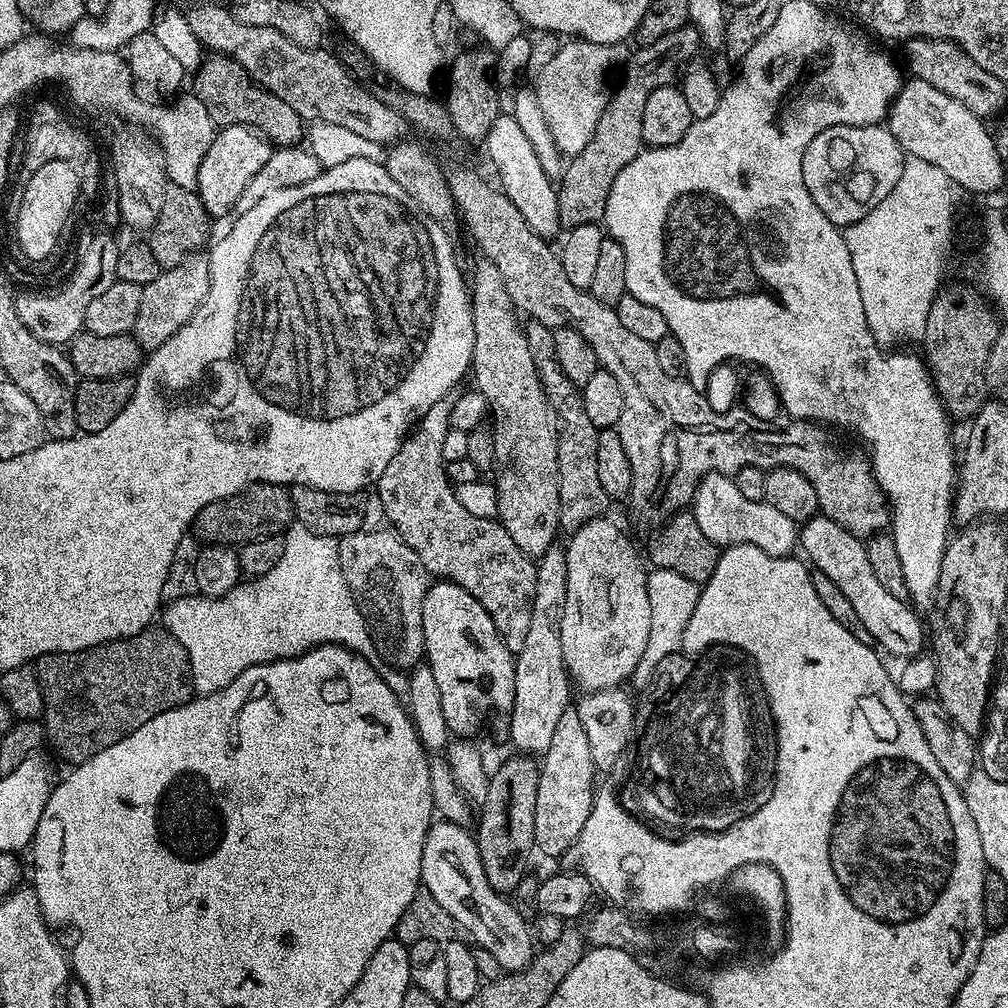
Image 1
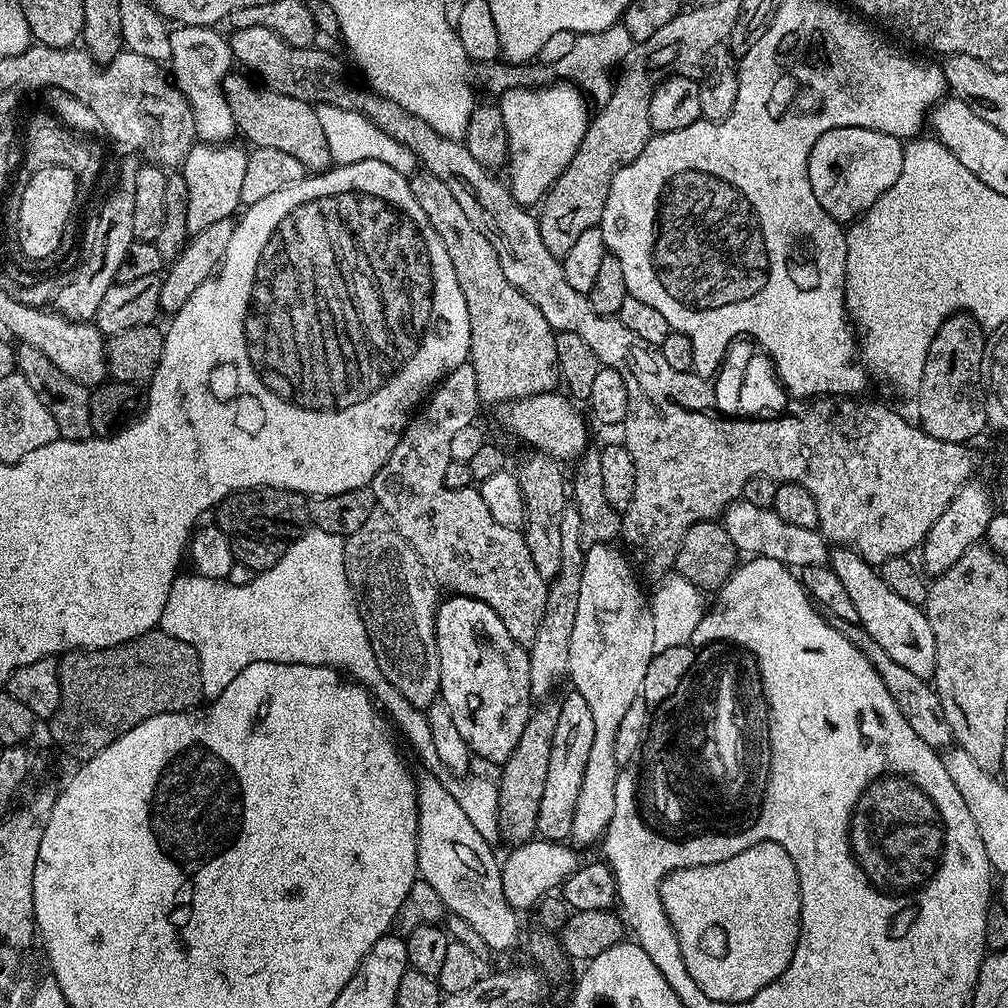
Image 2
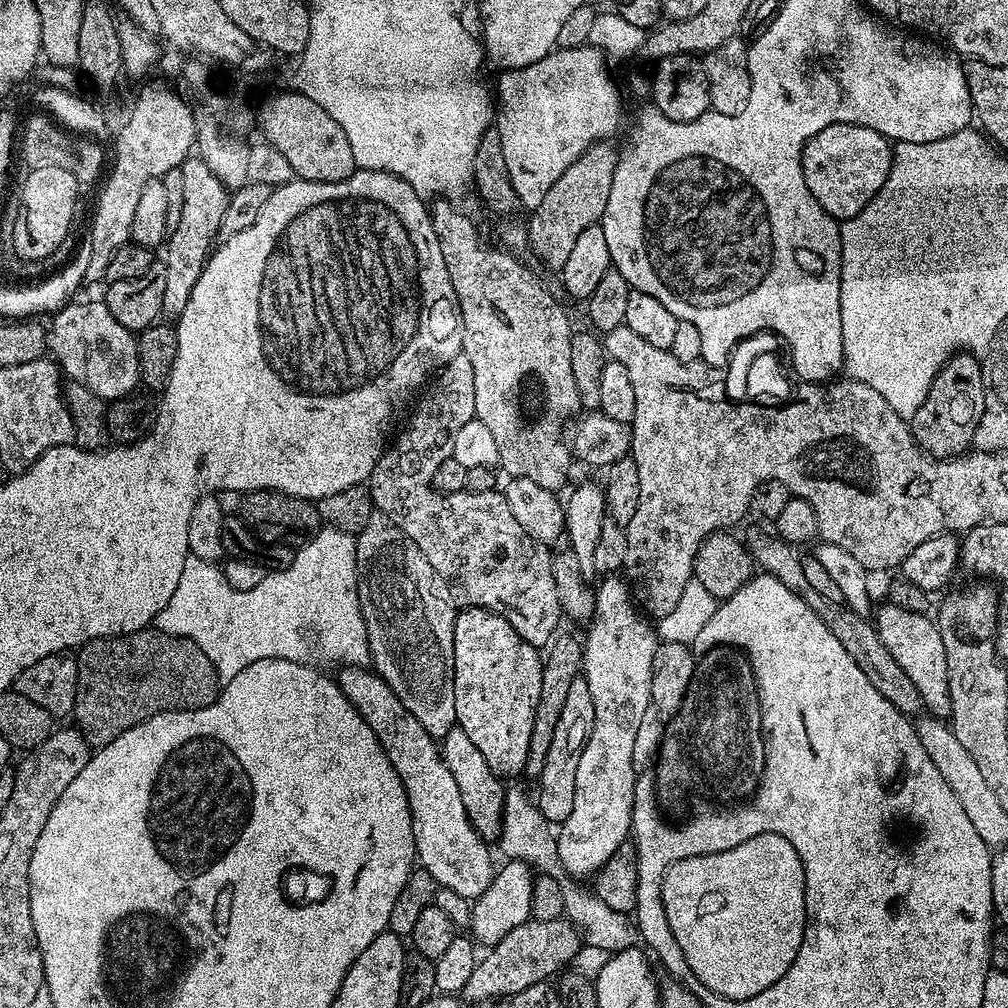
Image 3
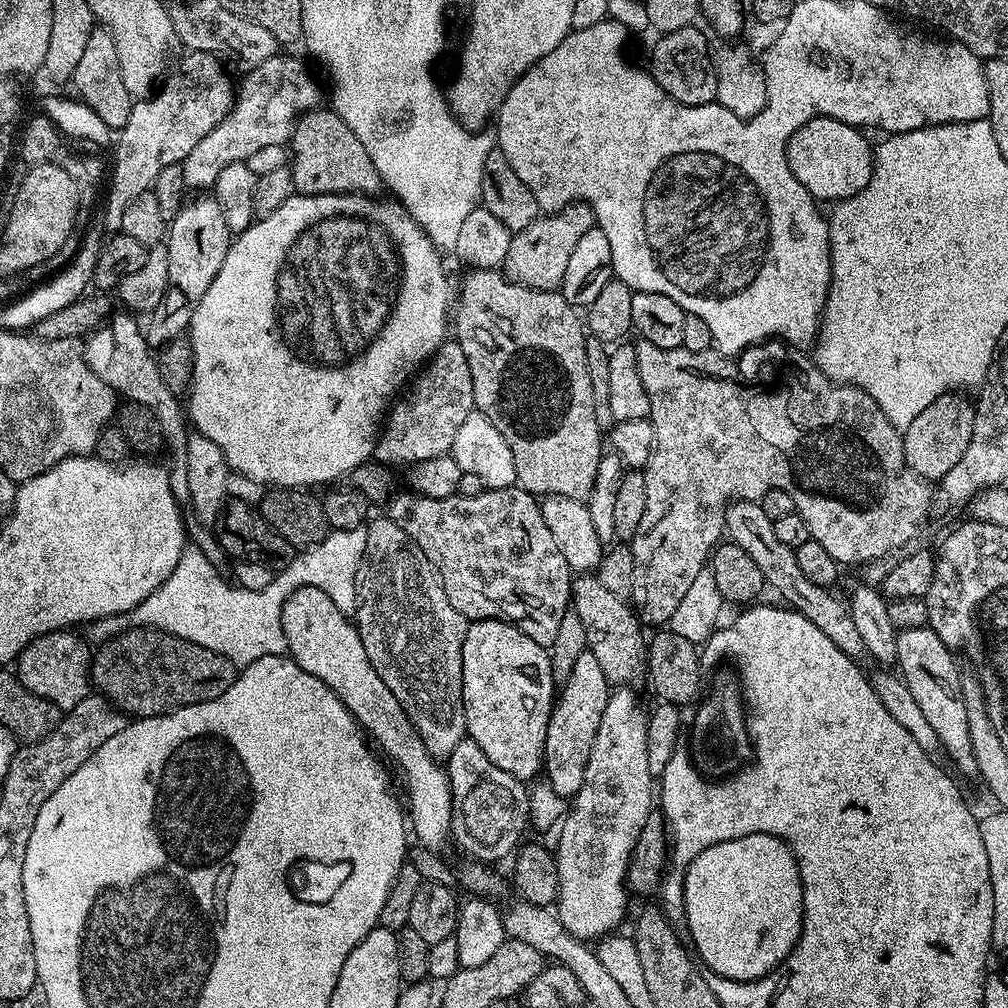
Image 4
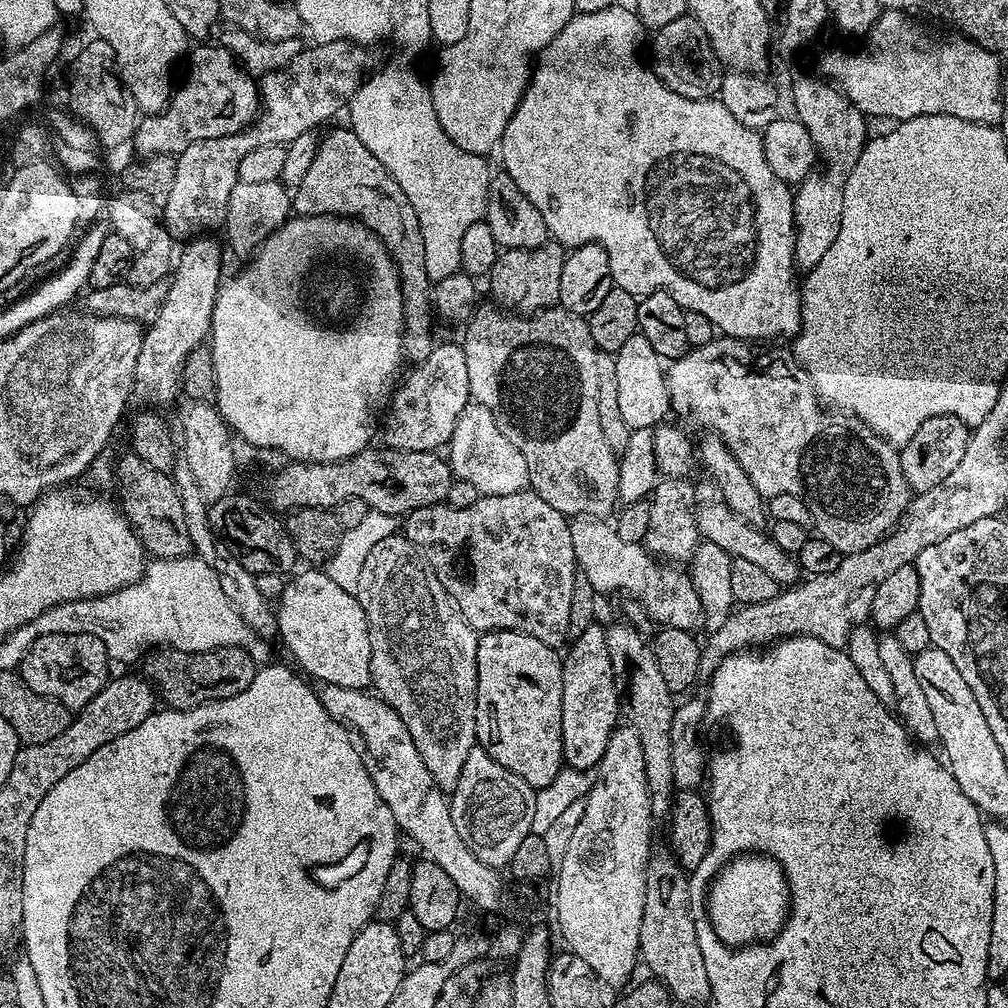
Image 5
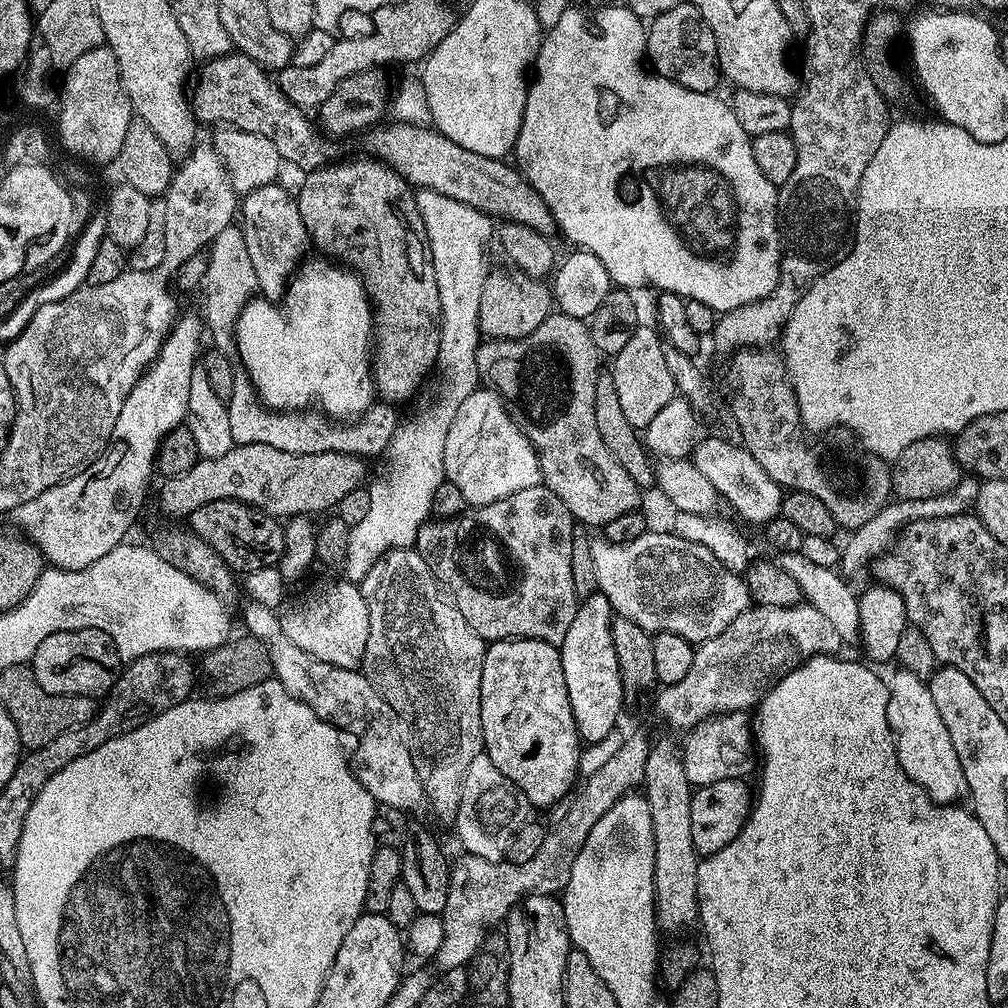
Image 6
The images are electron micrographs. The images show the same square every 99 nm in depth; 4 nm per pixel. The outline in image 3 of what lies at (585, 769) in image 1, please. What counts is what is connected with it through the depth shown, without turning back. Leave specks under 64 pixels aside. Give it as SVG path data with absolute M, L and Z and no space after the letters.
M578 675L570 685L566 706L562 706L562 718L558 718L558 726L554 726L554 742L550 742L546 762L538 777L540 789L537 790L536 796L534 795L536 807L553 825L559 826L566 818L570 818L570 810L574 806L574 781L578 775L578 758L586 746L593 726L594 698L591 697L590 686L585 682L583 675Z

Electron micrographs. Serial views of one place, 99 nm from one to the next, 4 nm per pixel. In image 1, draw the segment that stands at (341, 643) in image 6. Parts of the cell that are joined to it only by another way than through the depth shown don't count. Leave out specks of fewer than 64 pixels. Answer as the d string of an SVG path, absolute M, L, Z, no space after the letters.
M437 819L426 834L426 842L422 846L422 874L420 882L423 891L430 893L434 902L454 918L457 929L468 931L467 939L473 945L482 950L490 952L495 957L504 972L519 972L525 968L534 955L534 936L530 931L529 921L522 918L520 911L516 909L515 903L507 895L501 894L486 882L486 870L482 870L482 858L478 854L475 835L465 829L463 823L456 824L452 820Z

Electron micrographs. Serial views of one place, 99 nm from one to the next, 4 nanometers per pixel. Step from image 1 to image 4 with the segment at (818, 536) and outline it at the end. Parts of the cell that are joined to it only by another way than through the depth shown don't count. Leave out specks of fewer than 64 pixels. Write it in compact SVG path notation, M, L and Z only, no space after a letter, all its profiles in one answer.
M915 628L914 630L906 630L905 632L897 631L896 638L898 640L898 654L896 660L899 675L902 677L904 684L909 688L918 702L919 709L922 710L923 717L934 726L934 731L940 739L940 745L944 750L948 750L949 756L956 762L957 768L965 772L968 776L975 777L977 768L974 756L974 750L971 749L970 729L967 726L966 706L963 704L963 696L960 693L960 682L962 673L956 669L956 660L953 649L946 646L946 642L942 642L942 638L938 638L938 634L934 634L932 628Z

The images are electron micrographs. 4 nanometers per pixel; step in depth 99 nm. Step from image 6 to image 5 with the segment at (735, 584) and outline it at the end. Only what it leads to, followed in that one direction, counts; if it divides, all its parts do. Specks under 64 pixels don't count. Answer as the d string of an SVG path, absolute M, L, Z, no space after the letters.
M600 518L573 519L570 523L570 542L574 544L574 554L579 571L590 582L590 586L594 586L596 593L620 591L621 597L636 599L644 607L649 621L657 620L657 625L666 628L692 630L695 629L695 624L701 623L702 613L696 583L692 581L691 575L685 569L684 572L680 569L683 567L672 562L661 562L643 544L622 542L622 538L618 538L615 527Z

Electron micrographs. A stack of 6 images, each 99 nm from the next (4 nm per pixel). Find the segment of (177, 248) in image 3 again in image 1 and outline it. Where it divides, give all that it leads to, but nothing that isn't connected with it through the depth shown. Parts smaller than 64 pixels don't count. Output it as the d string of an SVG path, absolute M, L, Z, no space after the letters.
M225 124L217 131L210 142L210 150L206 150L206 158L202 158L202 166L198 166L198 182L194 189L200 195L202 206L206 206L209 217L224 216L235 209L238 198L242 198L242 190L246 190L246 182L266 166L266 158L270 158L273 145L269 144L259 132L248 128L245 124Z

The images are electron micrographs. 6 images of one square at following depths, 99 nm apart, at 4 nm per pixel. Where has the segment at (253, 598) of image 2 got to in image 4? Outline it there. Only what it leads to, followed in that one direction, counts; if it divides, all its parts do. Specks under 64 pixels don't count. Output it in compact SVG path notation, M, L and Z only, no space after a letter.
M367 527L355 528L349 532L339 534L330 534L322 543L313 548L301 551L290 562L290 566L279 569L275 573L273 582L264 590L251 592L239 586L231 586L220 577L221 573L194 546L185 547L182 558L178 558L178 566L162 582L162 586L150 598L143 600L136 609L130 613L130 620L133 625L143 626L145 628L157 628L163 632L174 634L180 640L185 640L198 646L206 646L206 650L214 650L222 654L227 660L232 661L237 666L243 666L254 662L258 658L267 656L283 656L287 653L288 643L284 640L284 631L282 630L282 606L290 594L294 594L299 588L317 588L326 594L346 614L352 614L356 611L356 575L358 566L364 557L366 551Z

